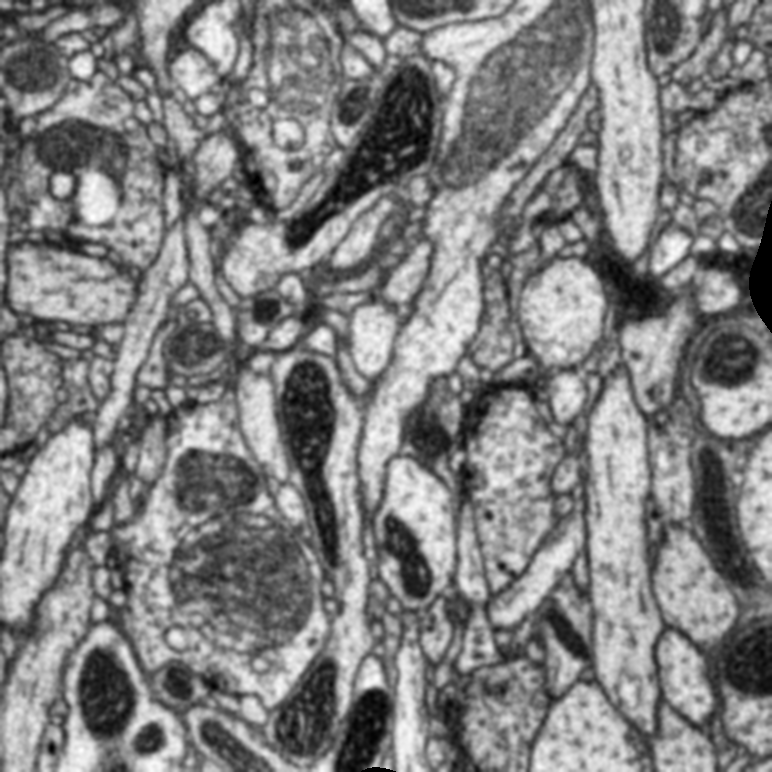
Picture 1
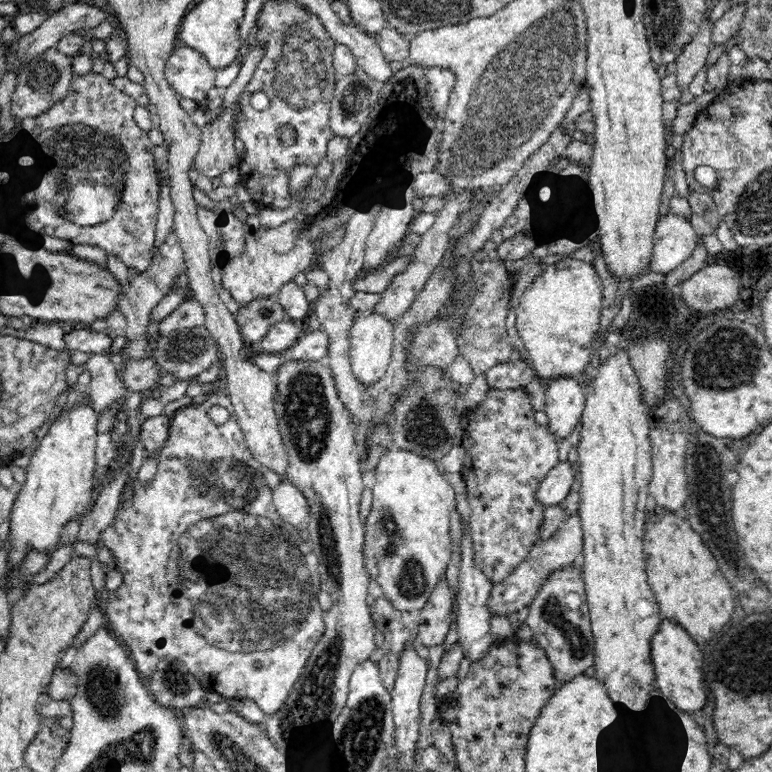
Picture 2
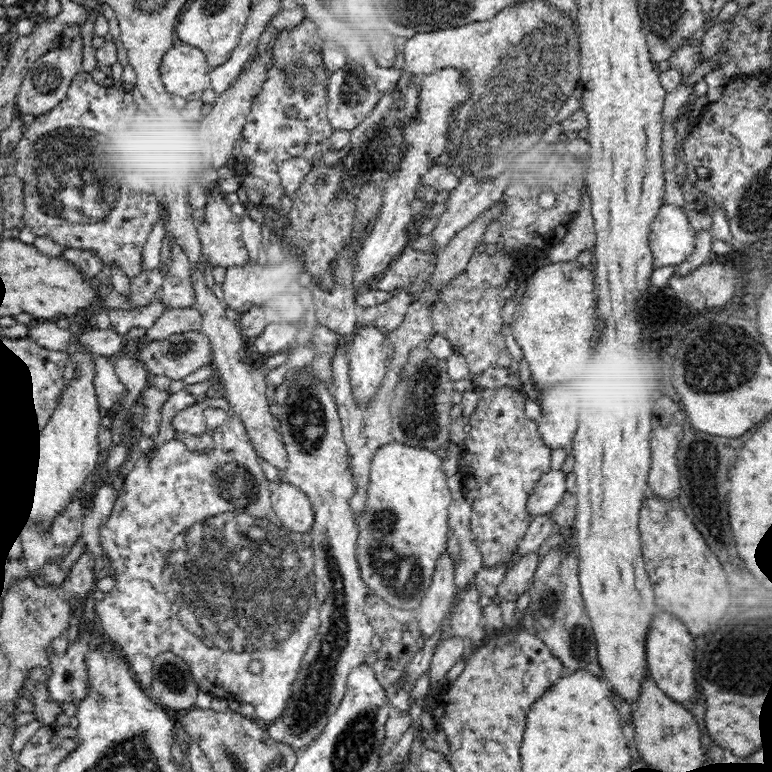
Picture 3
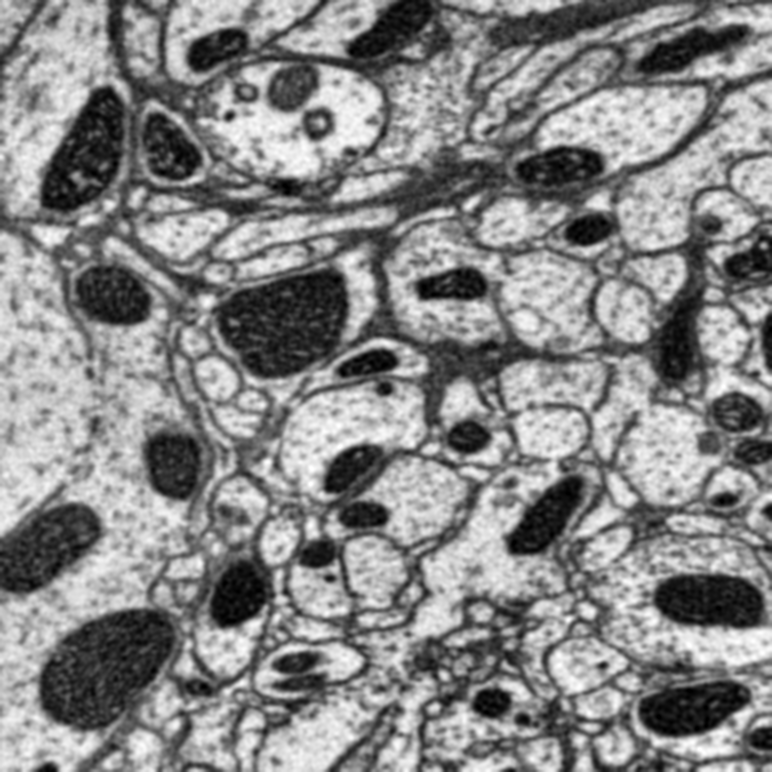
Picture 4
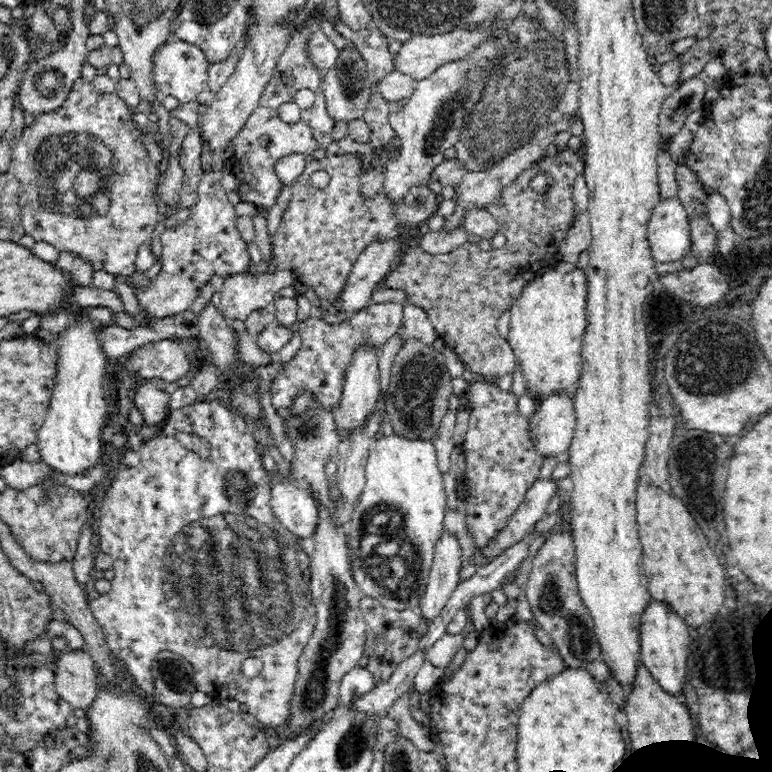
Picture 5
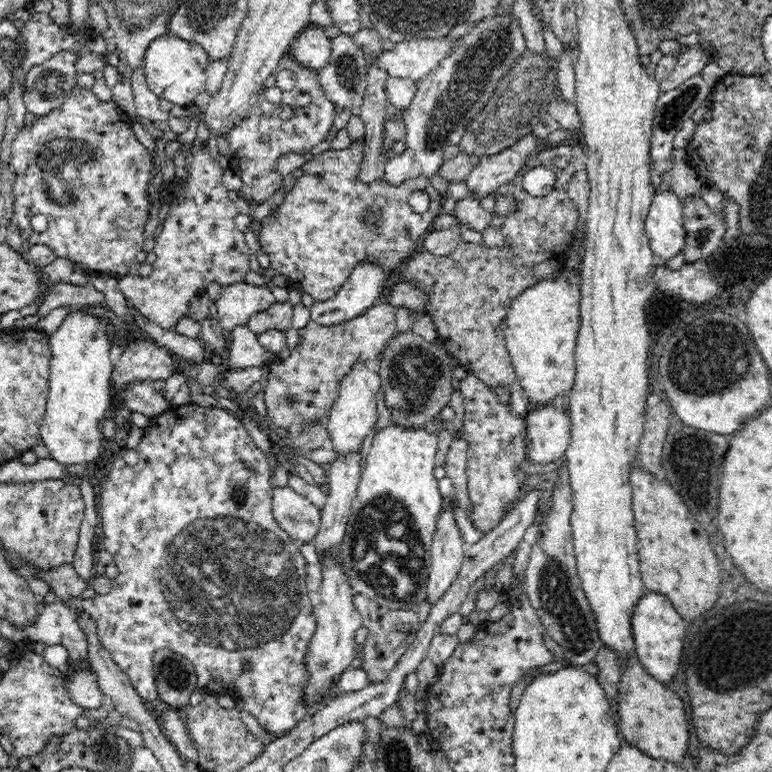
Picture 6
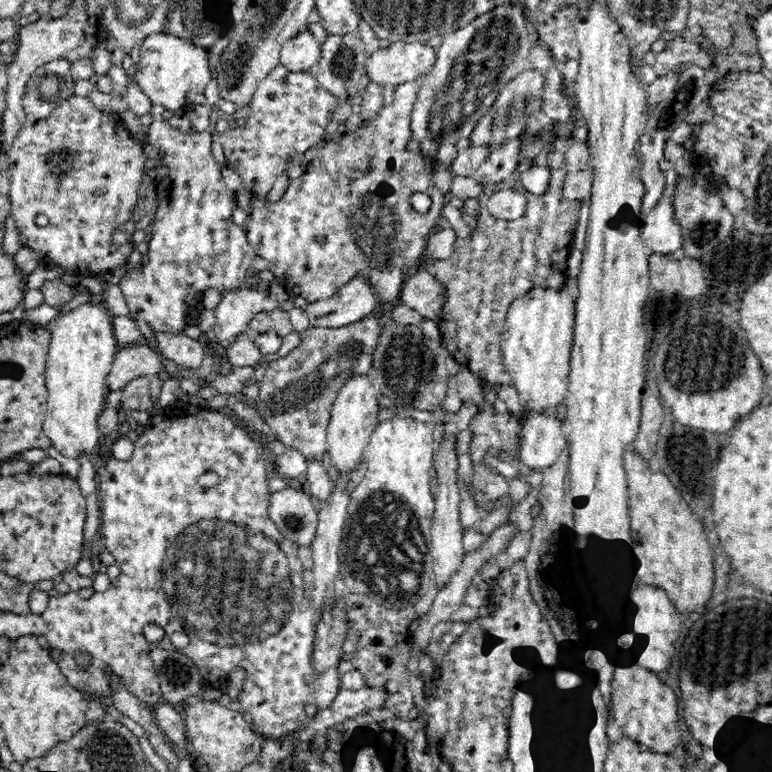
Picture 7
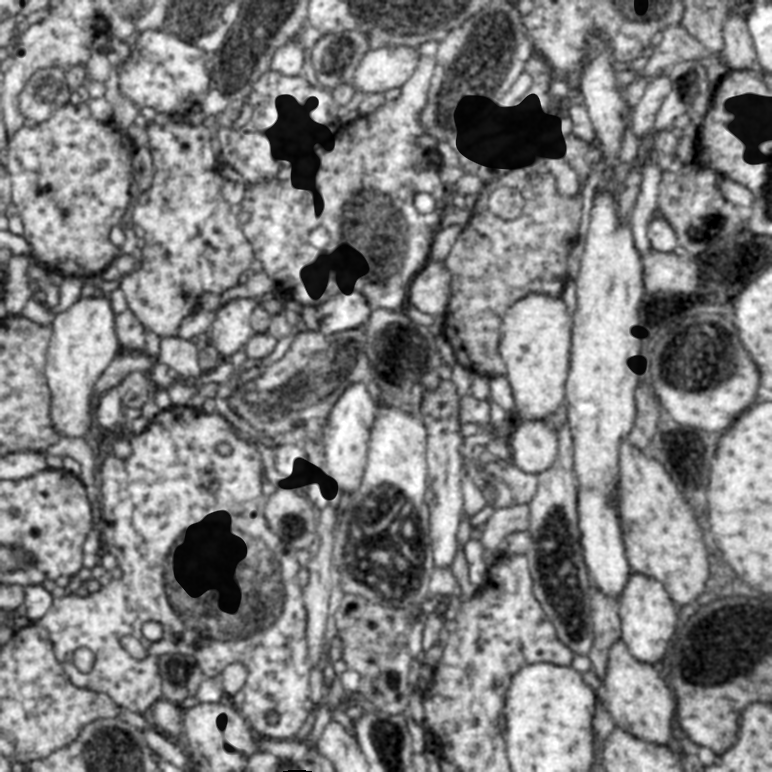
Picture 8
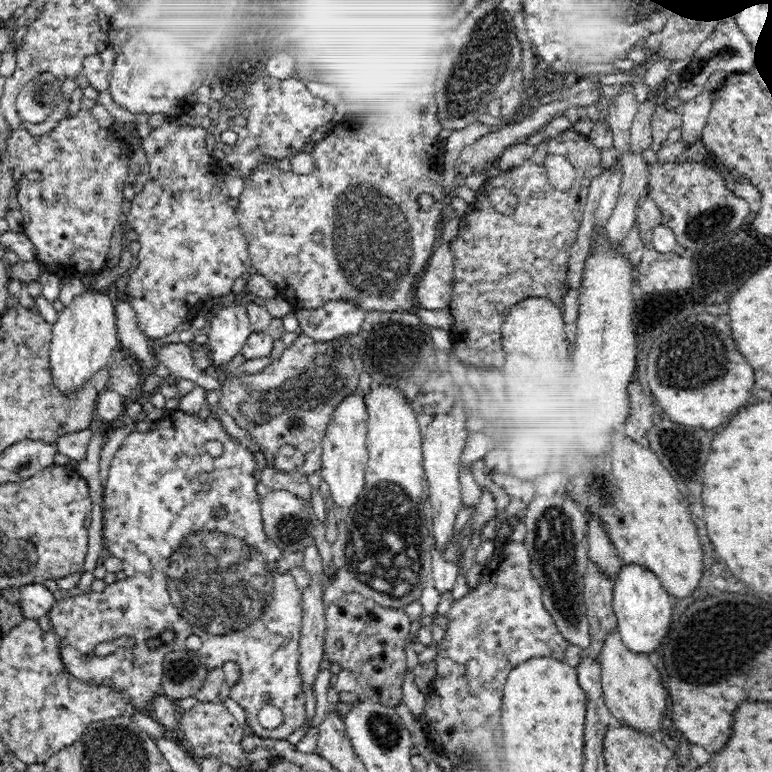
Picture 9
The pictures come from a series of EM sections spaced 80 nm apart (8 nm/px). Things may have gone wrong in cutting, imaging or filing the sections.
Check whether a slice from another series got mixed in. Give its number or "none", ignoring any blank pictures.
4

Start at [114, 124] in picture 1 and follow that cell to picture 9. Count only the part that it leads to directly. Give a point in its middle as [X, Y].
[70, 216]

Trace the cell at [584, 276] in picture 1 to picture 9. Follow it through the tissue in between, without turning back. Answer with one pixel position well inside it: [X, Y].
[536, 344]

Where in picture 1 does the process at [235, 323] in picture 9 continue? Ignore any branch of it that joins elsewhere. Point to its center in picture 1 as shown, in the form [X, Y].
[402, 138]

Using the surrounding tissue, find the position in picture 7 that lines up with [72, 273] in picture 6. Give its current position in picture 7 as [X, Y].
[72, 273]

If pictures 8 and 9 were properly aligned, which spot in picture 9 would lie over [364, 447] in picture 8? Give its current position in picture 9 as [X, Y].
[364, 447]

